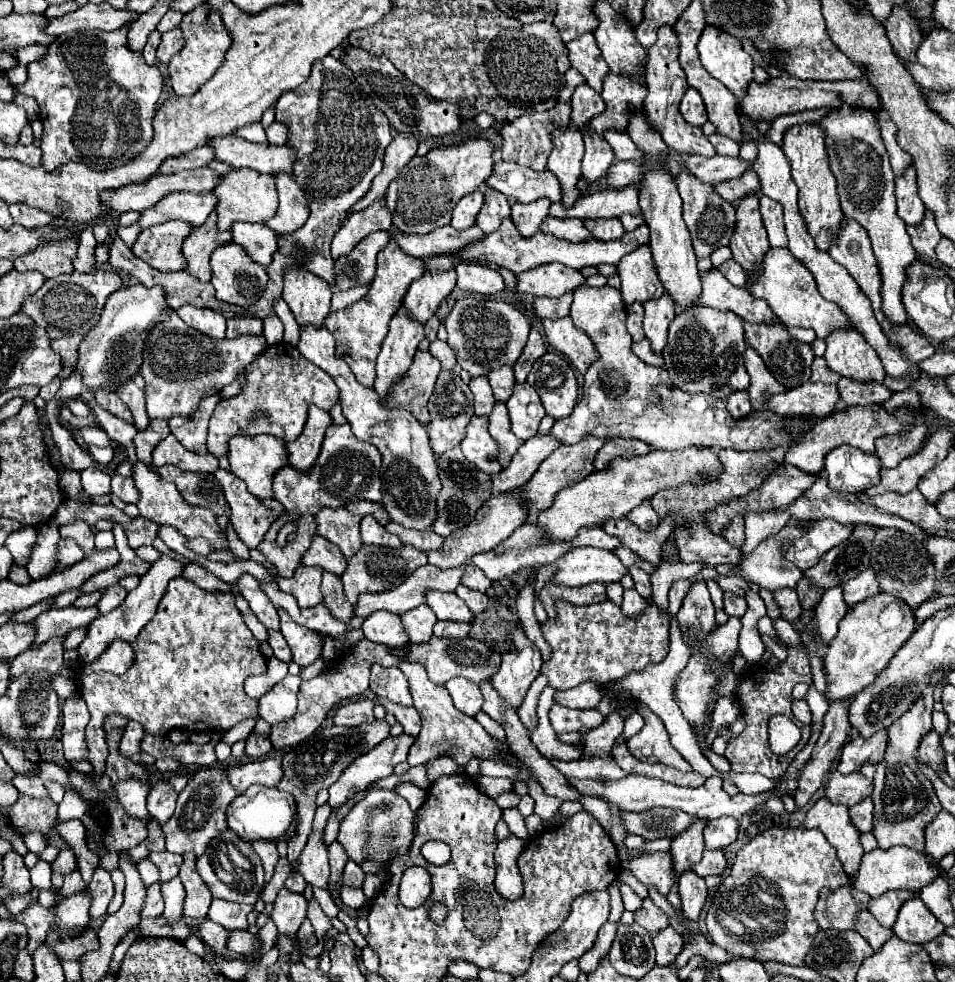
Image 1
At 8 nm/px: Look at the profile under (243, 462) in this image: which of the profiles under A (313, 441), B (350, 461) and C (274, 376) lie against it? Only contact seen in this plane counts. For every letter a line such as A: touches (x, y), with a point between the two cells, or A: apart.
A: touches (286, 453)
B: touches (272, 478)
C: touches (252, 436)

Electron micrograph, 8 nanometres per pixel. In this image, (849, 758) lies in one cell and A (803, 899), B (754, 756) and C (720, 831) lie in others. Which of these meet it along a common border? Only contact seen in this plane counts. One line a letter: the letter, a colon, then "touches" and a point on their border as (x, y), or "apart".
A: apart
B: apart
C: apart

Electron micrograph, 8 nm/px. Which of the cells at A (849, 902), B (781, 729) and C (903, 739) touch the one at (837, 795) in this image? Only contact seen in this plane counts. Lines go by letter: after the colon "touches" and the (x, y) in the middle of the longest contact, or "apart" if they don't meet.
A: apart
B: apart
C: touches (873, 788)

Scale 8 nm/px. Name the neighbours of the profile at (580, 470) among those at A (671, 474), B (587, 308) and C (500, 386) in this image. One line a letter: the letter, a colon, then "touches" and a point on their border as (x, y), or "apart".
A: touches (561, 489)
B: touches (583, 437)
C: apart

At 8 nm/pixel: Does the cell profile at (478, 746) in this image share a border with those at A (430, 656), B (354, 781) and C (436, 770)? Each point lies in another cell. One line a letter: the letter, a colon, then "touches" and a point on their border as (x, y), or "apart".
A: touches (426, 671)
B: touches (410, 748)
C: touches (455, 761)

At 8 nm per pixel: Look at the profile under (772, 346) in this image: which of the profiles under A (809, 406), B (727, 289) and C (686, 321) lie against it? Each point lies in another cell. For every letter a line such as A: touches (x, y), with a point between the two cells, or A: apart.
A: touches (797, 385)
B: touches (760, 322)
C: touches (744, 334)

